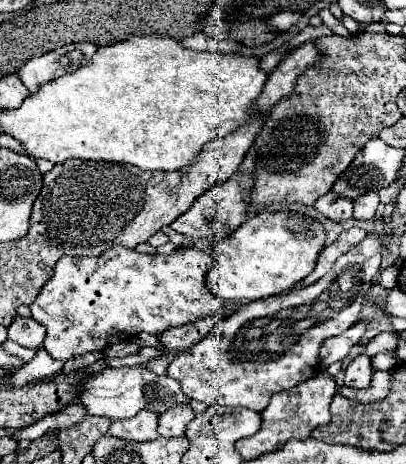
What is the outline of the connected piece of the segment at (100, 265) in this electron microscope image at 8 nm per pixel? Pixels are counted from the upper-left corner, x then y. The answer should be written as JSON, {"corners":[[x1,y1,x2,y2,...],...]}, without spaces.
{"corners":[[116,245,100,257,60,257,50,281,42,287,36,301,30,305,32,317,46,327,44,349,58,361,68,361,76,355,104,351,106,347,130,341,138,333,160,335,170,327,194,323,196,319,220,315,224,311,222,299,210,293,206,273,212,257,192,247,178,247,170,255,142,255,136,249]]}

